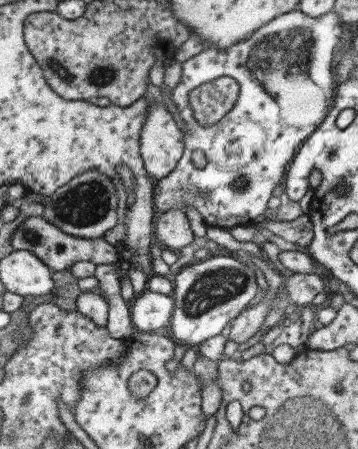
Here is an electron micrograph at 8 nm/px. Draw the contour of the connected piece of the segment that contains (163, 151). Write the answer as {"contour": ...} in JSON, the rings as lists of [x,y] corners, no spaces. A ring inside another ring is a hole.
{"contour":[[[148,98],[150,109],[148,109],[148,117],[144,121],[144,127],[140,131],[140,155],[144,160],[147,173],[154,181],[164,179],[176,169],[180,158],[185,157],[184,151],[184,133],[178,128],[176,121],[168,109],[154,98]]]}

